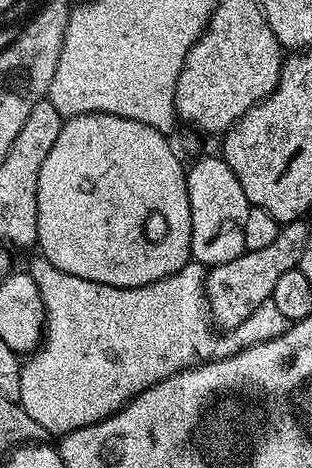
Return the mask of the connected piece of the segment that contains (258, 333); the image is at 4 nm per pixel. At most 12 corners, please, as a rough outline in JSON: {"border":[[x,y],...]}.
{"border":[[193,260],[136,288],[28,266],[46,329],[17,401],[70,434],[291,326],[212,325]]}

